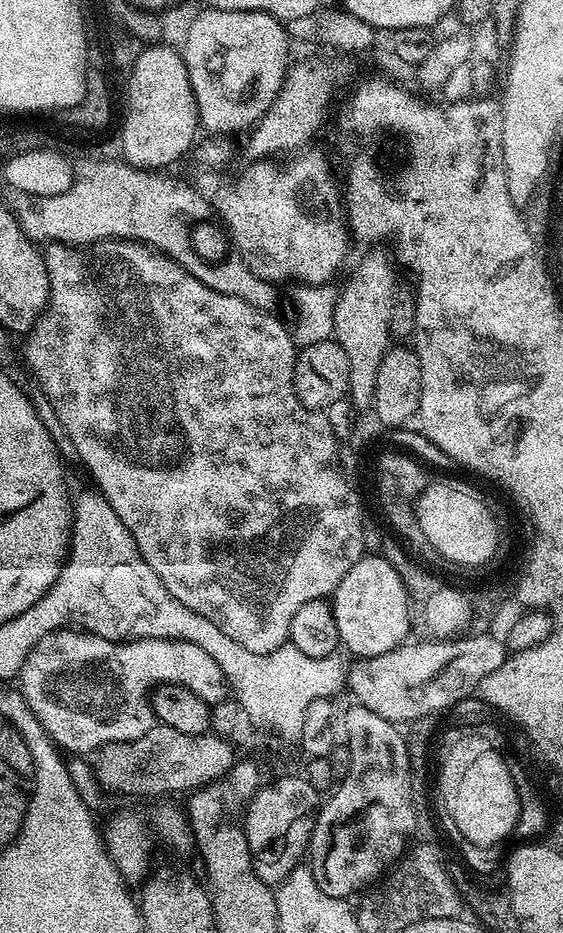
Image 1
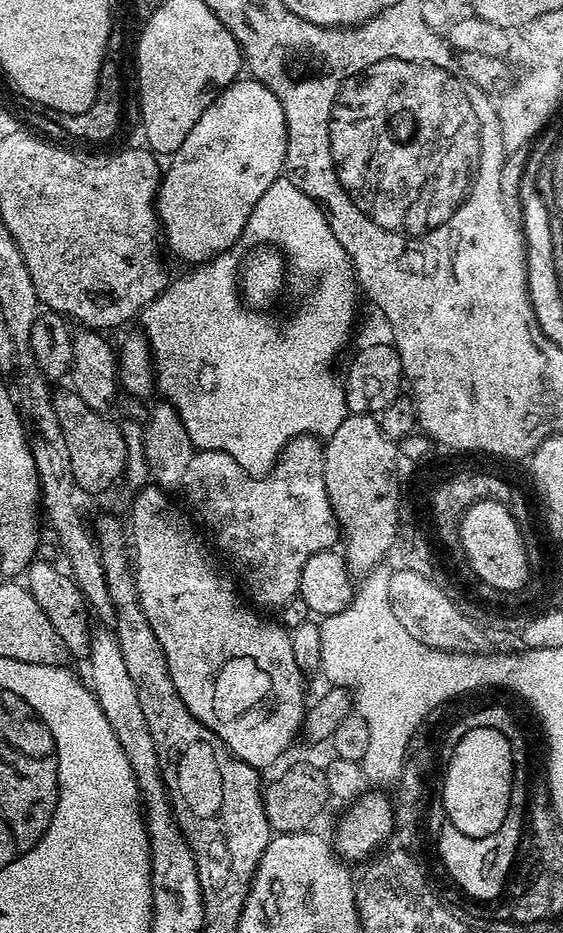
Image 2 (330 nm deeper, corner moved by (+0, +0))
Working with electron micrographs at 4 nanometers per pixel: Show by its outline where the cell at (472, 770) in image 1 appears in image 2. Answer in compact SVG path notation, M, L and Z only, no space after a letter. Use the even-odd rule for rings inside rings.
M476 728L466 733L453 750L442 783L442 808L447 823L463 834L486 836L502 826L510 805L514 757L506 737L492 728Z

